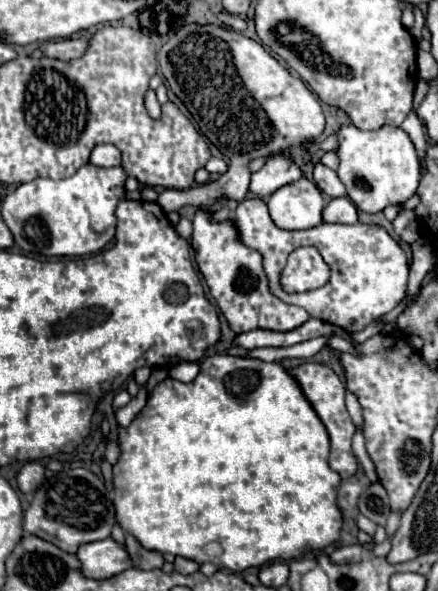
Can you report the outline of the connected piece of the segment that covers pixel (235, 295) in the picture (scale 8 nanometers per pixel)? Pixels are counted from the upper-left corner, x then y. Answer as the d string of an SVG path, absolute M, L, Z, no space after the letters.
M197 209L193 219L191 245L195 251L197 267L203 273L211 295L215 297L221 313L235 333L245 333L257 327L271 331L291 331L309 319L303 307L287 305L279 297L271 295L269 279L263 271L261 253L241 243L239 231L231 219L217 223L211 221L211 213L207 209Z

